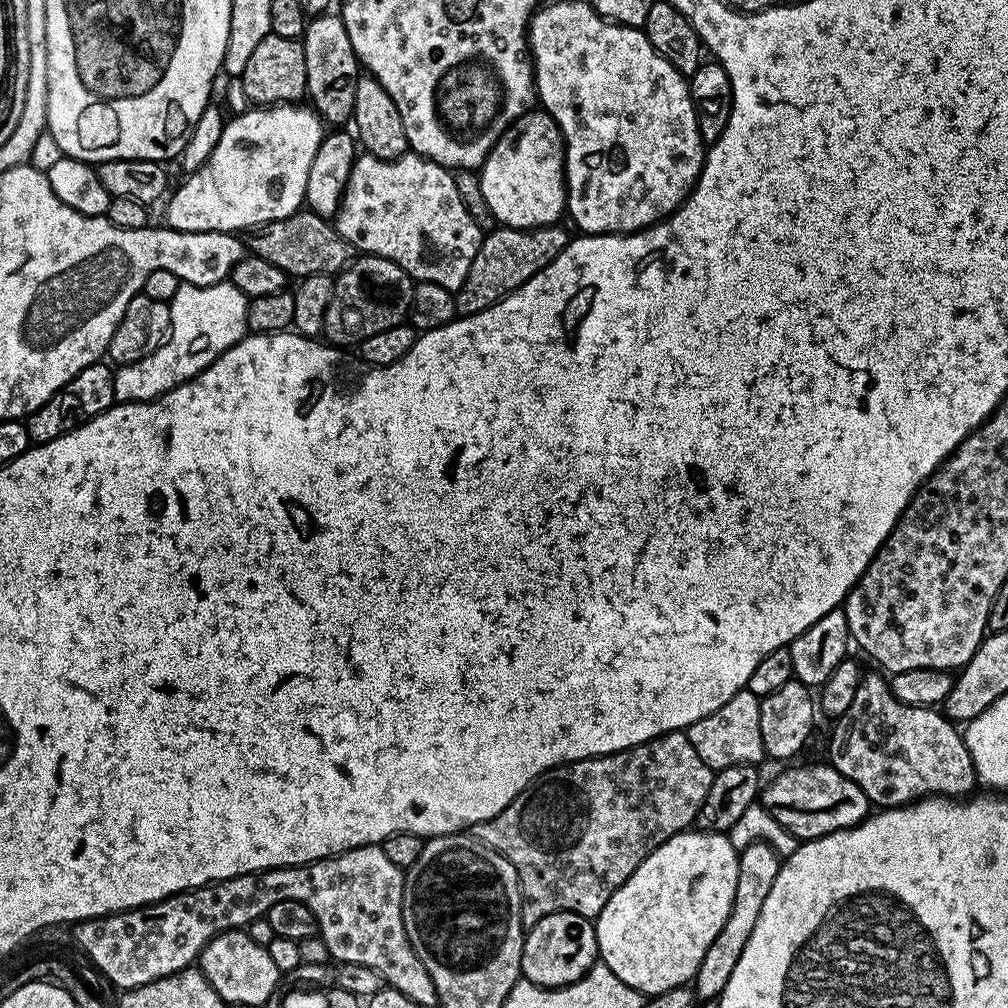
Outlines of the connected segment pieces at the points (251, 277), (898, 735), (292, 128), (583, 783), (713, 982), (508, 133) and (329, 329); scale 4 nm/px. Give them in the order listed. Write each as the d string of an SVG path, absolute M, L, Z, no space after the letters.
M248 254L240 260L238 266L232 268L230 282L214 286L181 283L170 302L172 328L168 331L168 339L163 346L138 362L122 364L115 369L114 394L117 401L156 400L170 389L193 380L227 348L244 339L248 327L249 299L285 291L289 282L290 277L278 269L278 266Z
M869 671L865 675L846 714L835 717L833 724L836 725L828 740L827 756L832 767L846 774L850 782L858 782L866 798L873 805L880 804L876 806L881 809L902 808L929 796L967 797L975 789L972 787L977 787L978 781L961 729L935 707L919 708L898 702L892 693L891 683L879 671L876 672Z
M293 102L290 104L273 104L271 106L252 106L249 107L249 112L244 112L241 114L241 116L234 117L232 121L231 119L229 119L227 123L225 123L224 129L221 132L221 137L218 139L218 144L214 146L214 150L210 154L208 160L205 161L205 163L201 165L201 167L197 169L196 172L191 173L191 175L187 177L188 181L186 181L185 184L182 185L176 193L174 193L175 191L173 191L171 195L167 197L166 205L168 204L168 209L166 209L164 212L165 218L168 219L165 220L167 227L173 228L174 230L178 230L179 232L231 232L233 234L240 234L243 233L245 230L251 230L253 228L258 227L259 224L265 224L266 222L274 222L278 218L290 218L290 214L294 214L295 212L301 211L302 205L305 203L304 195L306 194L306 178L310 174L310 162L314 162L314 154L318 150L318 146L320 145L320 143L324 141L324 137L326 135L326 125L324 121L320 119L319 115L317 115L317 113L313 111L311 107L305 106L305 108L303 108L304 106L305 105L300 102Z
M687 731L665 732L662 736L655 736L653 740L647 740L621 752L612 752L609 756L591 756L589 760L570 760L567 764L559 764L556 768L536 777L494 819L483 820L472 825L470 832L481 844L502 854L502 858L506 858L506 862L510 862L510 866L514 866L520 883L520 920L525 929L533 928L539 920L555 912L573 912L579 916L595 918L600 915L602 906L606 906L606 902L610 902L614 890L618 890L627 882L630 874L634 874L634 870L638 870L641 862L655 848L662 846L662 842L666 842L671 836L677 836L679 832L687 832L695 825L702 802L706 802L706 794L710 794L710 782L713 775L713 768L706 766L706 762L702 762L702 758L698 758L698 750L694 750L694 746L690 746Z
M767 843L748 845L738 855L738 886L734 890L734 906L730 910L730 918L726 918L726 926L718 930L718 938L710 942L710 950L706 950L706 958L702 958L702 966L698 966L694 977L694 991L700 1000L717 999L726 982L730 982L730 974L734 974L734 966L738 966L738 958L742 958L742 950L746 950L750 934L754 934L758 914L762 914L762 906L770 895L770 889L774 887L774 878L778 878L782 863L782 857Z
M529 110L508 125L478 169L482 198L501 225L541 228L555 224L566 212L564 139L549 112Z
M359 255L353 264L348 265L344 271L337 275L333 283L333 295L330 306L326 310L323 335L335 347L358 346L369 336L403 323L411 311L414 292L415 285L412 277L408 276L397 263L390 262L389 259L381 256Z

